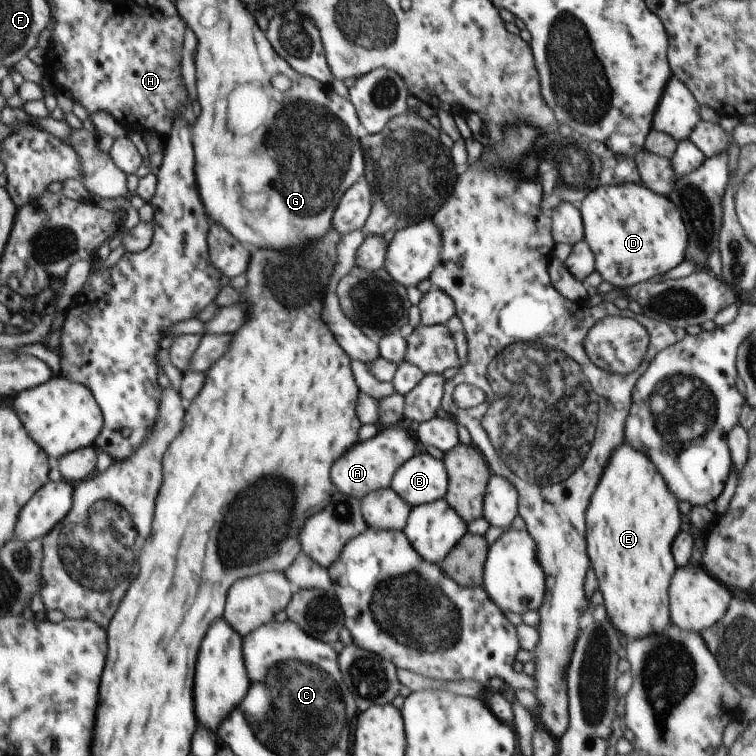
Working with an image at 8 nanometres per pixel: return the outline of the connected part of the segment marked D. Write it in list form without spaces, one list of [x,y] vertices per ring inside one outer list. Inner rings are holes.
[[[642,182],[599,185],[579,204],[584,240],[595,256],[595,270],[615,287],[655,280],[684,259],[688,232],[677,206]]]

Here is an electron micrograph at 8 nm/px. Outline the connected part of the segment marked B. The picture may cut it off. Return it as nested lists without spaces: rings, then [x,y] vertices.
[[[420,449],[398,467],[390,487],[402,500],[415,507],[444,499],[448,485],[444,461]]]

